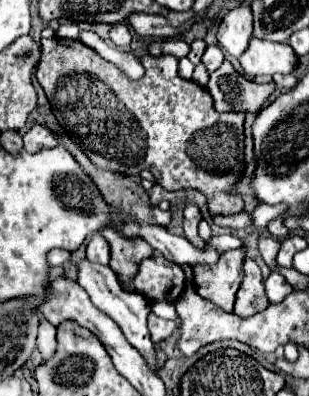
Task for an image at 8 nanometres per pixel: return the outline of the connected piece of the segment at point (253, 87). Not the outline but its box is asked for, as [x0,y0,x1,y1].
[208,62,274,112]

